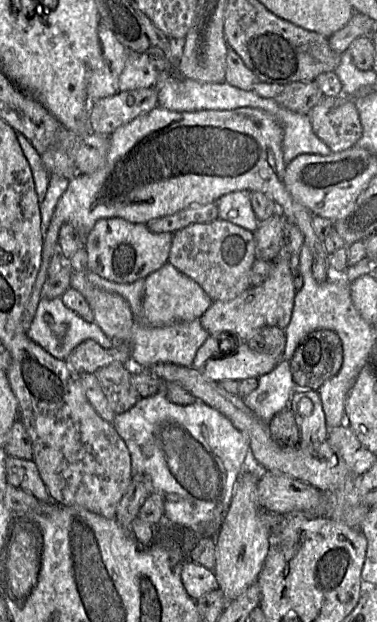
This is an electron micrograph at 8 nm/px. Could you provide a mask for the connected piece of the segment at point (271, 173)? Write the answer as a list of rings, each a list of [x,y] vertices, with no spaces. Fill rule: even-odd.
[[[156,106],[154,109],[150,110],[147,113],[141,114],[134,118],[132,121],[118,127],[109,135],[109,148],[106,153],[106,156],[100,165],[92,173],[79,173],[73,178],[69,179],[68,186],[64,193],[59,198],[49,226],[46,230],[44,236],[44,245],[42,252],[42,263],[40,270],[38,272],[35,284],[32,289],[31,297],[25,307],[21,318],[21,326],[24,332],[27,333],[29,326],[35,316],[38,303],[42,298],[42,288],[45,285],[48,279],[48,268],[51,262],[51,259],[54,255],[59,253],[59,244],[58,244],[58,233],[59,229],[63,224],[71,224],[75,229],[78,230],[79,234],[84,234],[85,237],[88,235],[92,227],[96,222],[103,218],[122,218],[132,223],[146,224],[152,219],[163,217],[166,215],[173,214],[181,209],[184,209],[193,205],[203,205],[211,202],[215,202],[221,196],[233,192],[233,191],[248,191],[262,192],[272,198],[272,200],[278,204],[278,209],[283,213],[287,222],[290,222],[296,225],[304,236],[304,244],[306,244],[313,254],[313,258],[324,257],[328,260],[329,254],[325,251],[323,247],[323,242],[317,237],[312,226],[312,214],[309,210],[304,207],[302,204],[297,202],[286,189],[284,184],[284,175],[286,164],[283,160],[283,150],[282,150],[282,141],[284,137],[284,130],[281,125],[267,112],[259,108],[253,107],[240,107],[231,110],[201,110],[201,111],[191,111],[191,112],[176,112],[172,110],[165,109],[160,106]]]

